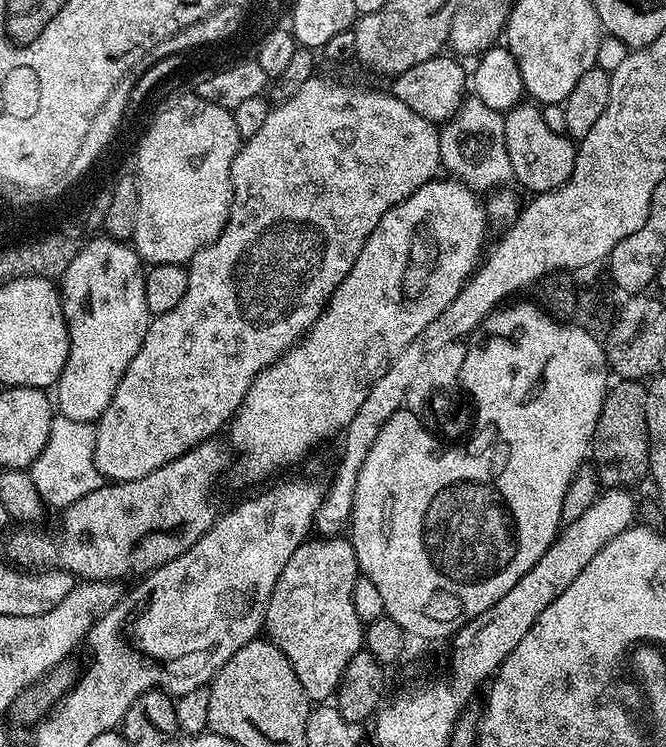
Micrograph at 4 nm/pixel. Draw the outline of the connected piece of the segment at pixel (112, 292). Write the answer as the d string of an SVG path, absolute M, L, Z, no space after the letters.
M101 235L77 251L58 284L68 323L68 357L54 385L54 404L59 415L87 424L99 420L110 406L110 398L114 398L126 366L138 354L150 323L140 255L131 243Z

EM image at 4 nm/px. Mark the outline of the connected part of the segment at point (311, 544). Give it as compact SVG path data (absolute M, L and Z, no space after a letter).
M339 535L309 538L290 554L290 562L286 562L286 570L282 570L274 594L270 594L264 619L267 639L286 654L309 701L331 701L346 662L364 648L366 625L354 611L357 575L356 551L351 539Z

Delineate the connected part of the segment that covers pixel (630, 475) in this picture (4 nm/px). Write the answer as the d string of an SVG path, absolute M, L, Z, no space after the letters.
M619 379L604 396L590 454L605 489L629 487L647 475L649 436L646 431L645 403L646 387L639 380Z

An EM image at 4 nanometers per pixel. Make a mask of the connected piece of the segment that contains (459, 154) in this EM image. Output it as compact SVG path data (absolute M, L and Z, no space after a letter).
M477 96L465 97L459 110L441 125L439 154L441 167L475 191L492 190L513 179L503 113L491 110Z

